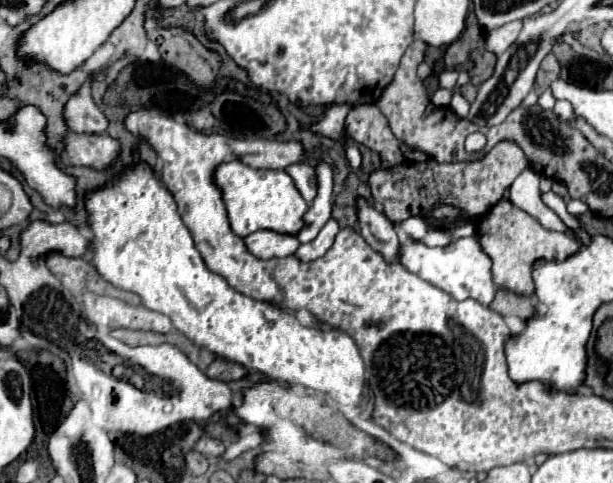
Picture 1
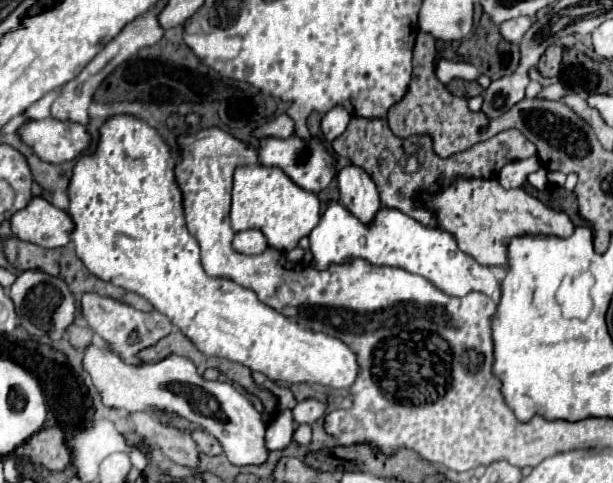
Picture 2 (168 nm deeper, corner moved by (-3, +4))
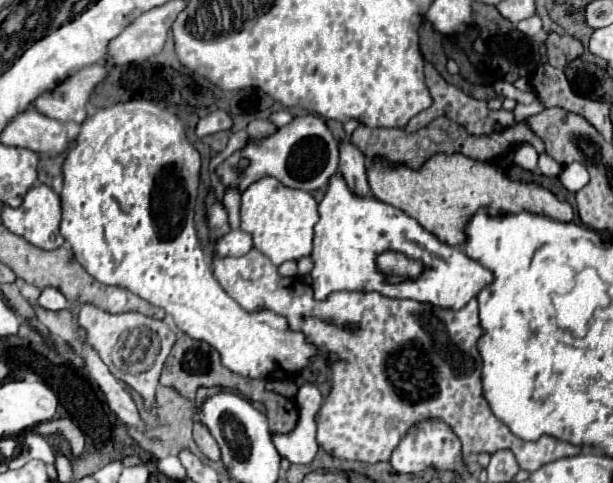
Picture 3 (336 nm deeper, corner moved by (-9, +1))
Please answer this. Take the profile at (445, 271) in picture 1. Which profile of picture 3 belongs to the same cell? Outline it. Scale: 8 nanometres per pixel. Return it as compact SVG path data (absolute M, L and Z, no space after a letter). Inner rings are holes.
M342 173L330 177L328 189L318 203L320 221L314 227L314 251L312 251L312 291L314 299L324 301L334 291L376 291L382 297L392 299L414 299L418 303L432 303L442 309L462 309L470 299L478 295L486 283L490 283L490 271L480 263L466 259L460 247L450 247L428 231L422 231L414 219L402 215L396 207L374 199L372 195L356 195L348 189ZM378 251L402 251L410 259L420 259L426 263L426 271L416 281L406 281L400 285L384 283L384 275L376 271L374 255Z

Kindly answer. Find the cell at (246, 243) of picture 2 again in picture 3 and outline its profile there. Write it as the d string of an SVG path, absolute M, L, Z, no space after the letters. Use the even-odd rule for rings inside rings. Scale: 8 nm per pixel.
M236 229L236 231L228 231L226 235L218 237L216 241L216 255L218 257L242 257L246 255L254 245L248 233Z

